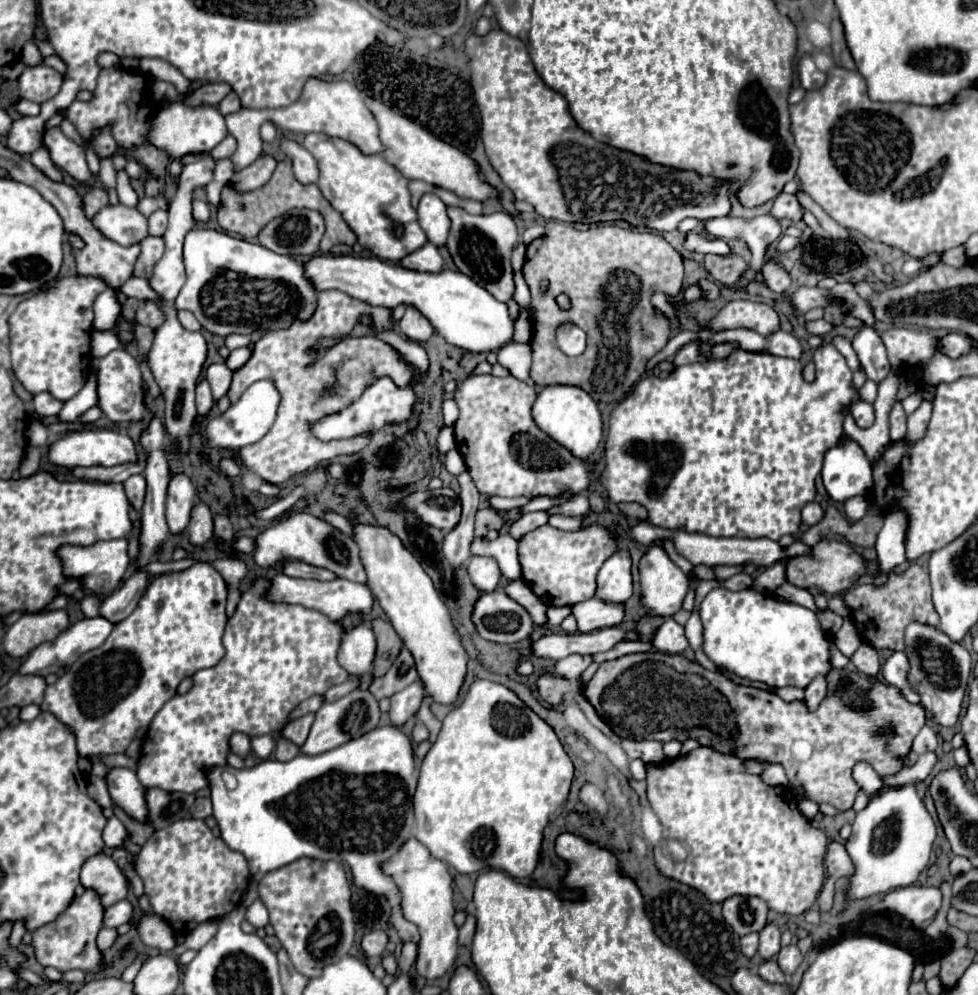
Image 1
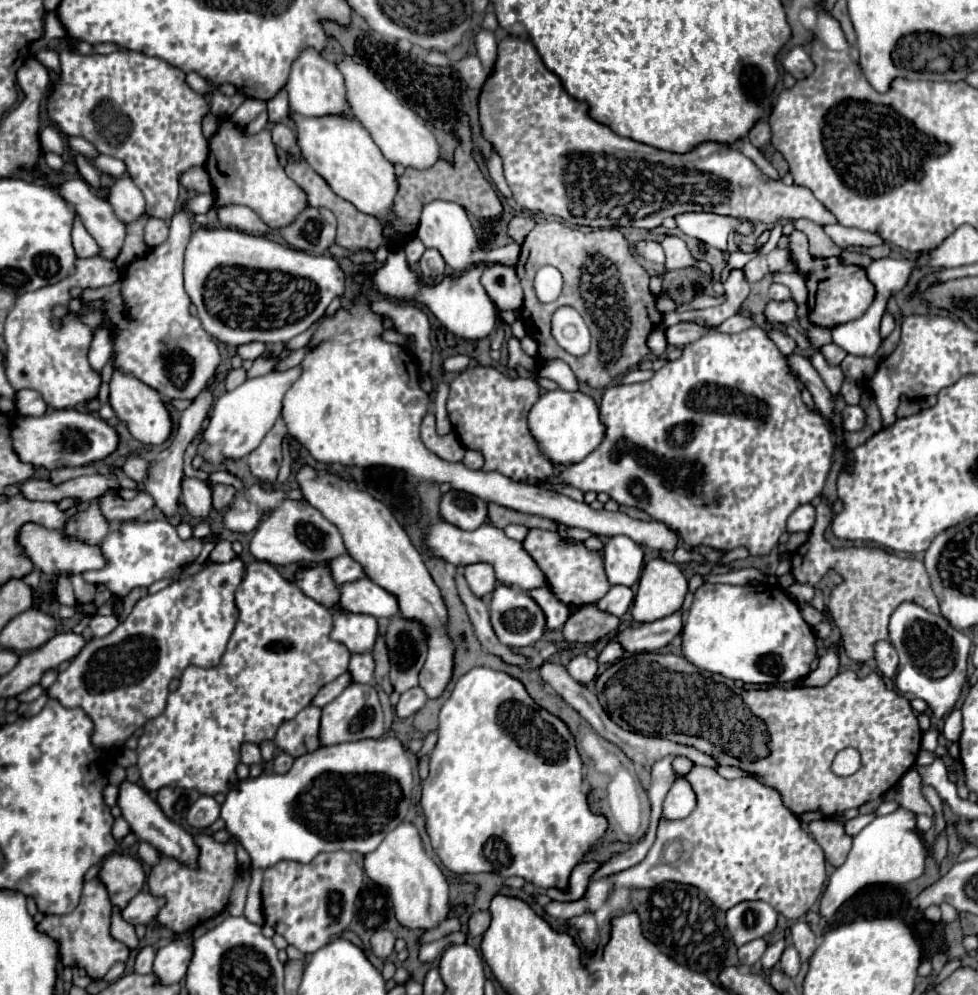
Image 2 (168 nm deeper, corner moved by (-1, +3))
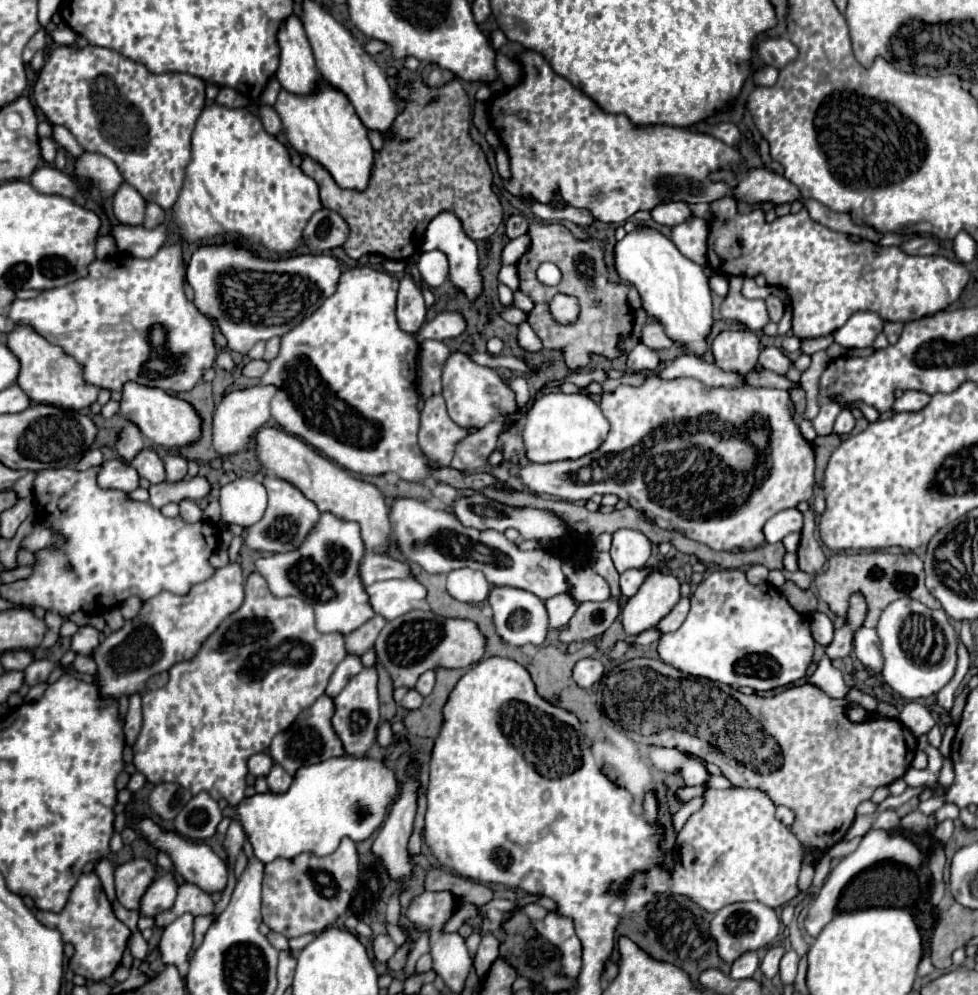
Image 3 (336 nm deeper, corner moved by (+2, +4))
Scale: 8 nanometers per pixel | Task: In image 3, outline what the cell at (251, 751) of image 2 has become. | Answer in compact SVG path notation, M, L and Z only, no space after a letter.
M259 752L259 754L253 754L253 756L249 758L247 766L249 766L249 772L251 772L253 776L265 776L265 774L271 770L273 760L271 760L269 754Z

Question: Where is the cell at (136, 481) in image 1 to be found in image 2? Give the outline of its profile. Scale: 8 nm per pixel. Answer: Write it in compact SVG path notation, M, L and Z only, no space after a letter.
M128 455L126 463L122 465L122 471L134 481L146 481L148 461L144 457L140 457L140 455Z

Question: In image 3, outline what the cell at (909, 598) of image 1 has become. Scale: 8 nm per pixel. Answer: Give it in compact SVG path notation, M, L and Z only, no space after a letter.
M863 552L863 554L835 554L829 558L827 572L815 576L815 584L819 590L819 598L823 598L829 610L839 616L847 618L847 604L849 598L859 592L867 600L867 620L863 622L865 628L875 628L879 614L889 606L893 600L913 596L915 600L923 602L929 608L941 608L939 600L931 596L925 588L925 572L923 562L915 554L887 554L887 552Z

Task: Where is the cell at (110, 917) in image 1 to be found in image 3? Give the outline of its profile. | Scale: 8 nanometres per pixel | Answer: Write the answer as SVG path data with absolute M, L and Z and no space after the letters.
M165 874L163 878L155 880L143 894L143 900L139 902L139 916L155 916L171 908L175 896L177 896L177 882L171 874Z

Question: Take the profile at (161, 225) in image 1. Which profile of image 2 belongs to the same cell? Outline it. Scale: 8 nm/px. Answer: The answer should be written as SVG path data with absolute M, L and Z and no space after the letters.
M62 49L60 51L60 75L58 75L58 81L50 87L50 95L48 95L48 115L50 119L58 125L58 129L64 133L64 135L78 135L78 137L84 137L86 141L90 141L98 153L104 153L104 155L110 155L110 157L118 157L120 161L124 161L126 165L126 171L128 175L132 177L132 181L140 187L140 191L144 193L144 199L146 199L146 213L150 217L158 217L158 219L164 219L164 221L170 221L170 217L176 213L176 207L178 207L178 195L180 195L180 175L184 171L188 171L190 167L196 167L196 165L202 165L206 161L206 155L208 155L208 141L202 133L202 119L210 113L210 105L208 101L192 91L186 83L186 73L168 65L166 61L158 59L158 57L148 57L144 53L136 53L136 51L114 51L114 53L108 53L108 55L98 55L98 53L92 53L92 55L80 55L78 51L74 49Z

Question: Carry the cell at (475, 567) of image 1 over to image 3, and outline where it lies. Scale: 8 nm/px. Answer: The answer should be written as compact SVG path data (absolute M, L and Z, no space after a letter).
M459 568L447 574L447 592L461 602L479 604L487 600L491 592L491 584L483 576L483 572L471 568Z

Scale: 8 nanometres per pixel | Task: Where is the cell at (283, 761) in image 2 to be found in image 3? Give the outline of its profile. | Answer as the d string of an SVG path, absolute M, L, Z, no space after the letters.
M273 764L271 772L267 774L267 784L271 792L285 792L291 786L291 780L291 774L287 774L279 764Z

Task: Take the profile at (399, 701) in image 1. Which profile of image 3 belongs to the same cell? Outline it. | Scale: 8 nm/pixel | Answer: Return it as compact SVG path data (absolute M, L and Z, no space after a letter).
M409 690L409 692L403 696L401 706L407 708L407 710L415 710L415 708L421 706L421 702L423 702L423 696L421 696L417 690Z

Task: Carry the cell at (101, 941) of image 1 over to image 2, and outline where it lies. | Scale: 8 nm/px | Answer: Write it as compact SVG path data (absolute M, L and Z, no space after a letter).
M120 907L112 909L112 937L122 941L124 945L128 945L128 949L136 949L138 947L138 937L134 933L134 925L124 921L120 913L122 913Z

